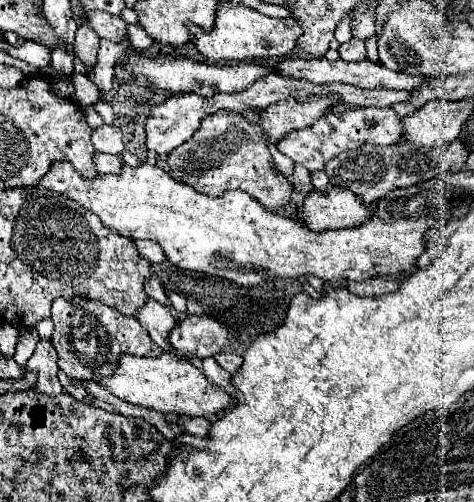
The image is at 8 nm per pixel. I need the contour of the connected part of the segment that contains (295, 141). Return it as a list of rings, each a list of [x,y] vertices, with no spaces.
[[[355,108],[355,110],[345,110],[345,112],[327,112],[311,128],[303,128],[303,130],[295,130],[295,132],[287,134],[277,144],[277,148],[285,156],[289,156],[293,162],[303,164],[311,172],[317,172],[317,170],[323,170],[323,166],[339,152],[357,150],[369,142],[375,146],[389,146],[401,138],[401,132],[403,130],[399,124],[399,116],[393,110],[389,110],[389,108]]]

